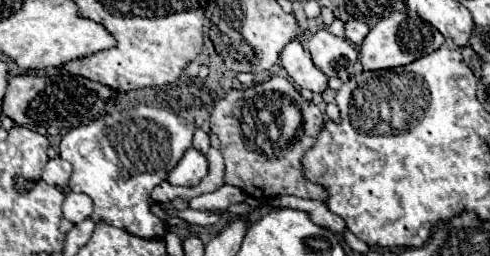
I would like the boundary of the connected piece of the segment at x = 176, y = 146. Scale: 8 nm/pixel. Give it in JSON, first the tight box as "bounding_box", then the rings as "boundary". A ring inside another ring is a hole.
{"bounding_box":[59,104,193,240],"boundary":[[[141,104],[69,130],[59,144],[59,156],[73,166],[69,188],[93,200],[93,222],[107,222],[129,234],[159,240],[167,228],[163,220],[151,212],[155,204],[151,192],[157,184],[167,180],[169,172],[191,148],[191,138],[193,124],[189,120],[169,110]]]}

